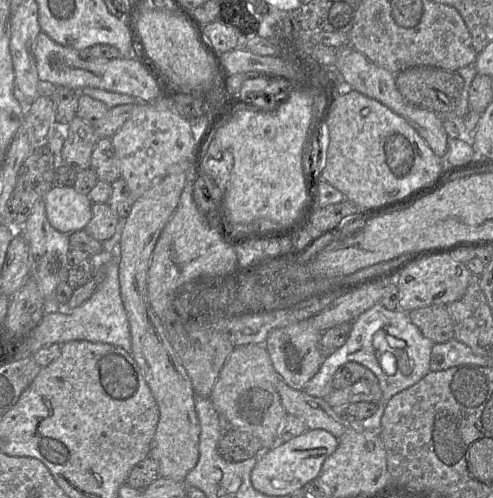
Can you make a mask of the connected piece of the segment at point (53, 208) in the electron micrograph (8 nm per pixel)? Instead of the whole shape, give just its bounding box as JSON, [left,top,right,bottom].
[45,187,92,235]

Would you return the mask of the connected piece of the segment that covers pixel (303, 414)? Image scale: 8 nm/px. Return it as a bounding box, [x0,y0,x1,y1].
[277,380,349,438]

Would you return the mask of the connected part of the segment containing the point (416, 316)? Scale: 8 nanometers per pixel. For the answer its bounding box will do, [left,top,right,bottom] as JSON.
[408,305,454,343]

